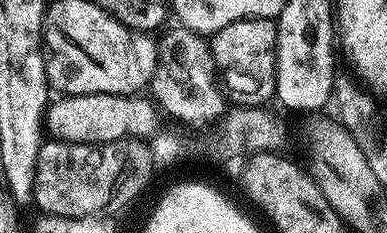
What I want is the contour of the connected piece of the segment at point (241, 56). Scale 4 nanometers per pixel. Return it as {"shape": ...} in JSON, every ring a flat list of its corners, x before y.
{"shape":[[240,17,238,21,227,23,208,42,214,70,220,80,225,80,224,88,233,93,249,97,260,89,274,84,277,72,277,23,268,17]]}

